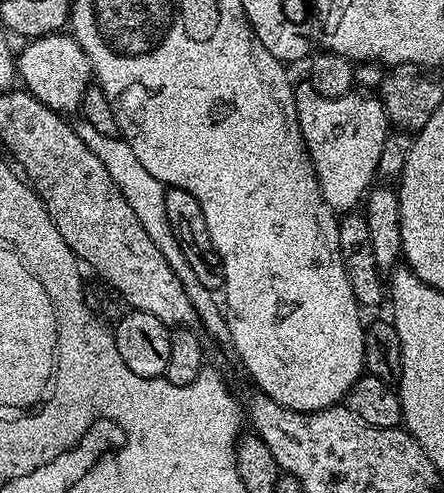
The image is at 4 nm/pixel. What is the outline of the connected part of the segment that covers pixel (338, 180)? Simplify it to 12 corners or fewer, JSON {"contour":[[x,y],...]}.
{"contour":[[293,90],[323,199],[345,215],[377,177],[380,96]]}

